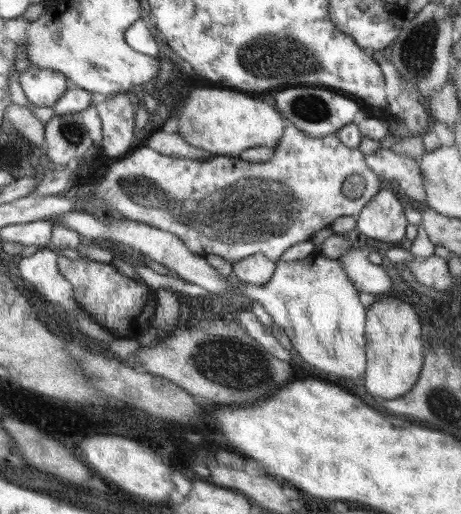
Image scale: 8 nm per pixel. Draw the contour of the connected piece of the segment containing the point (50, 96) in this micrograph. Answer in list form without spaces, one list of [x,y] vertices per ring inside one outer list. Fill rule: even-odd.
[[[36,64],[18,75],[28,102],[35,106],[53,106],[70,85],[64,74],[50,68],[39,68]]]

